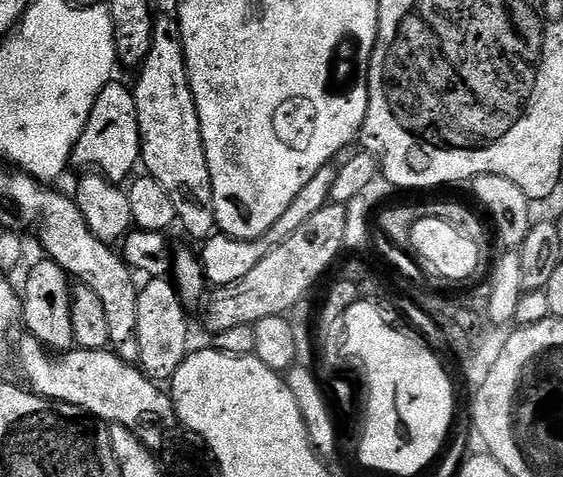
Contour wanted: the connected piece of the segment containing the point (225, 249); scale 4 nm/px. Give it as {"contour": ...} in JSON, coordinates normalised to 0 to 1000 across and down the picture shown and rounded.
{"contour":[[[588,342],[572,356],[565,356],[565,365],[558,365],[558,373],[551,373],[551,382],[544,382],[544,390],[536,390],[536,407],[529,407],[529,415],[522,415],[522,423],[515,423],[515,432],[508,432],[508,449],[501,449],[501,457],[494,457],[494,465],[487,465],[487,474],[480,474],[480,482],[462,501],[417,503],[412,495],[378,491],[361,505],[359,551],[368,593],[377,600],[421,595],[430,583],[437,583],[437,574],[444,574],[444,566],[451,566],[451,558],[458,558],[458,549],[465,549],[465,541],[481,520],[490,520],[501,507],[508,507],[508,499],[515,499],[515,491],[522,491],[522,482],[529,482],[529,474],[551,465],[551,457],[558,457],[558,449],[584,434],[599,354],[599,346]]]}

